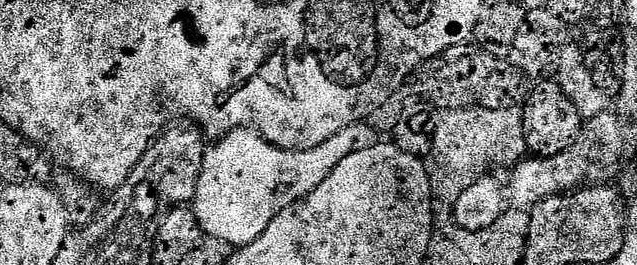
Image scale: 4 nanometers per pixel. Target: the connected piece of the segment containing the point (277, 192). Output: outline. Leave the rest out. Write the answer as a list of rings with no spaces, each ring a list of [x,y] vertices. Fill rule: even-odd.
[[[338,135],[312,150],[308,156],[294,155],[274,148],[264,136],[256,136],[234,136],[226,140],[214,152],[218,153],[206,160],[199,188],[201,224],[219,240],[244,247],[256,244],[269,224],[293,202],[300,201],[306,193],[310,193],[320,183],[322,176],[347,156],[350,148],[348,136]]]

